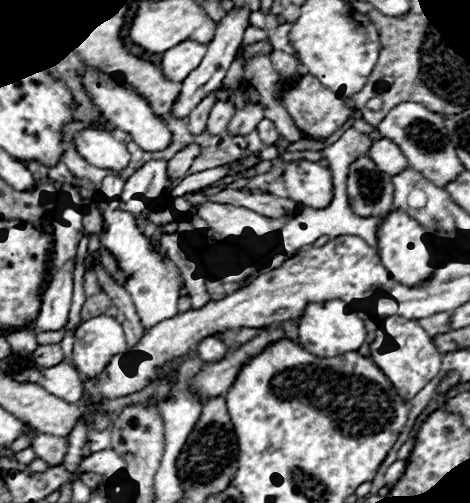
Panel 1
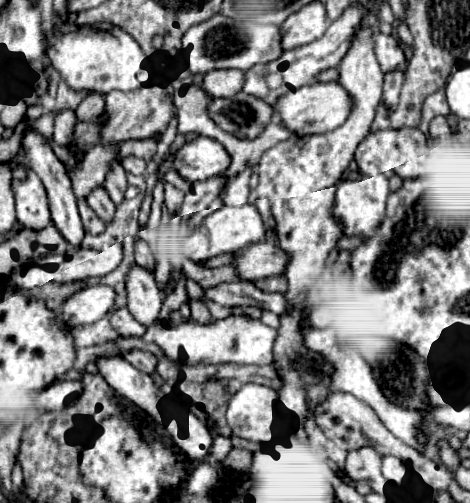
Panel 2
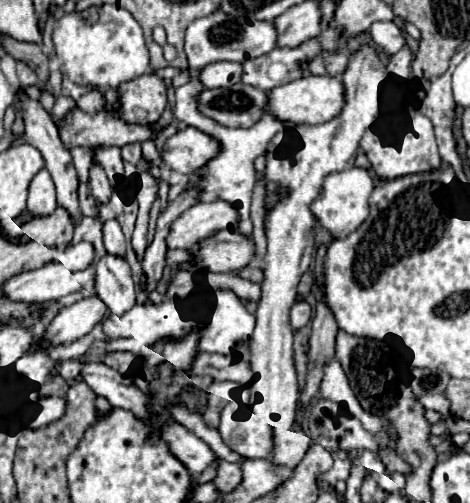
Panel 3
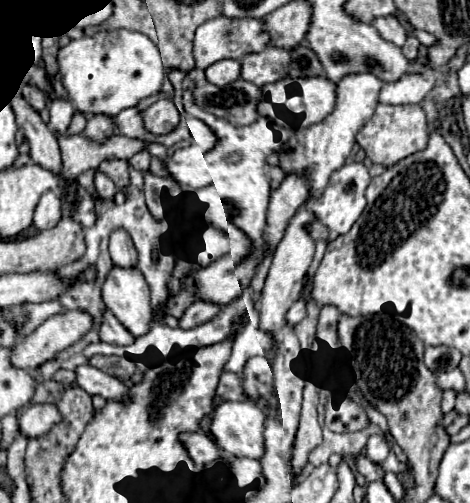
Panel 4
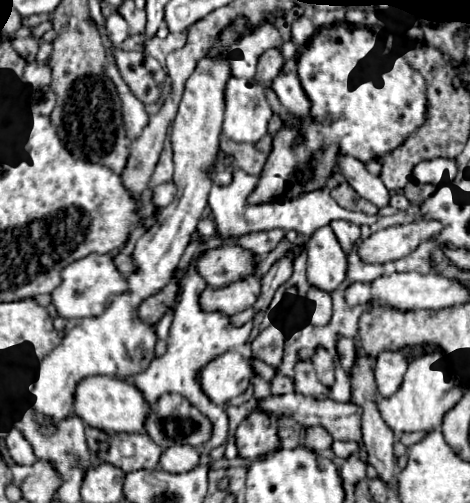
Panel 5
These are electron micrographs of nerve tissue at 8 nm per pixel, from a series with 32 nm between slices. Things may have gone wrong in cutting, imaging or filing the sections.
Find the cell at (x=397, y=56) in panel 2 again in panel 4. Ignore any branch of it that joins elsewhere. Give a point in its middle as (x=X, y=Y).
(x=391, y=31)

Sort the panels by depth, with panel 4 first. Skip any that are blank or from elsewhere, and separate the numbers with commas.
4, 5, 3, 1, 2

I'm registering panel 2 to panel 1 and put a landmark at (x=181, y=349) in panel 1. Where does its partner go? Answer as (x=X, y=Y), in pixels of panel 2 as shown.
(x=304, y=343)

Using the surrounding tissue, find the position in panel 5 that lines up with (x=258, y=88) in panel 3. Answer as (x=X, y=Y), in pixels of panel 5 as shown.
(x=146, y=436)

